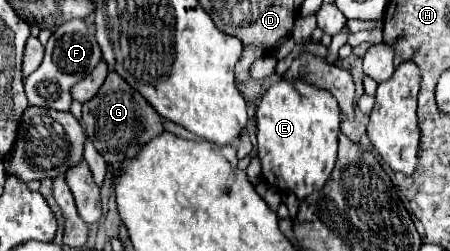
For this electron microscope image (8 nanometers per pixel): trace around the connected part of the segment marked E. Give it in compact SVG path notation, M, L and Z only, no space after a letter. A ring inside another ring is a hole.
M303 80L273 84L257 106L257 154L263 164L263 180L281 192L293 192L299 200L321 190L337 160L337 136L341 110L337 100Z

